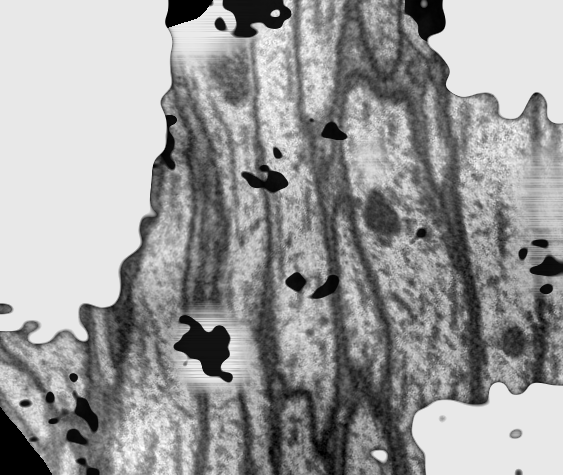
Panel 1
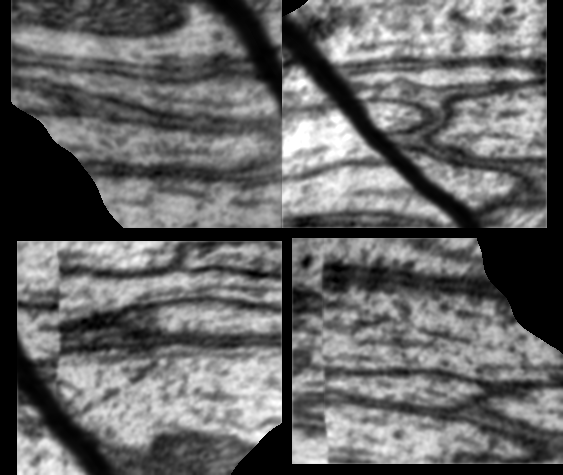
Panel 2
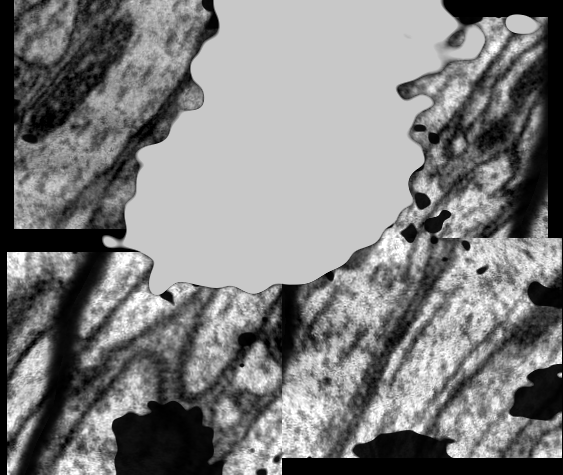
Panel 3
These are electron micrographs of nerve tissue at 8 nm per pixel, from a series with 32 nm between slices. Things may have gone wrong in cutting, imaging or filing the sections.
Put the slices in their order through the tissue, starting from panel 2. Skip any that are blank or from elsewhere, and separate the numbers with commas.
2, 1, 3

